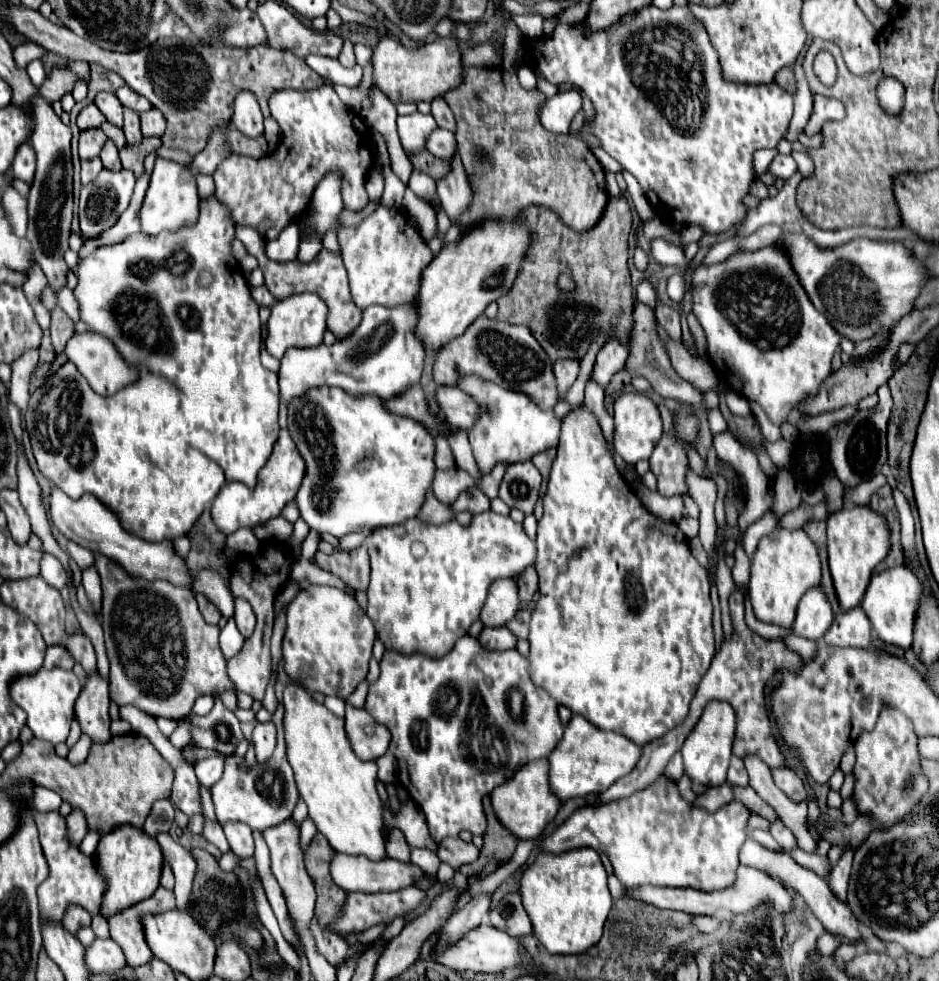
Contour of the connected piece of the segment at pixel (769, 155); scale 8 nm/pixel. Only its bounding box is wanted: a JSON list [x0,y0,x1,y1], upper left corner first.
[754,149,778,177]

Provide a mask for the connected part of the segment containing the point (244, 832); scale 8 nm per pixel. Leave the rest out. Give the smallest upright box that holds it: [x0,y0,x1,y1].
[222,823,254,857]

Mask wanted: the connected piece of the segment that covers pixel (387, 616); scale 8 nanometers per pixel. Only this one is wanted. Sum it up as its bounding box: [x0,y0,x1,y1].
[366,511,536,657]

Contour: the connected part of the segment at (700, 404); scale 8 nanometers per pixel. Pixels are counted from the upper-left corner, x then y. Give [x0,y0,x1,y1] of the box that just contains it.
[604,303,710,413]

